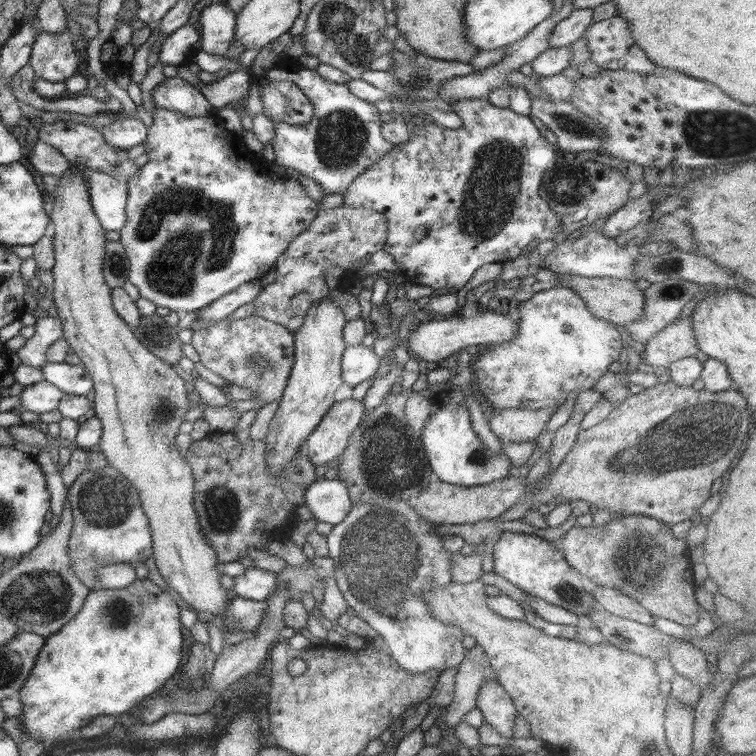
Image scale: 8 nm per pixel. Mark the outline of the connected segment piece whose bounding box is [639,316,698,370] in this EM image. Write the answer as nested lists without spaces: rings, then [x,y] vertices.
[[[690,316],[675,319],[657,332],[640,348],[642,362],[650,368],[663,370],[672,362],[687,357],[695,357],[698,348],[693,339]]]

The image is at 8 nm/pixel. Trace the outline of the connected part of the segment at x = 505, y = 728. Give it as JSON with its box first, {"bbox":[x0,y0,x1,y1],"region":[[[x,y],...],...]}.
{"bbox":[474,679,516,739],"region":[[[483,679],[475,697],[474,707],[501,736],[511,739],[516,710],[505,689],[491,679]]]}

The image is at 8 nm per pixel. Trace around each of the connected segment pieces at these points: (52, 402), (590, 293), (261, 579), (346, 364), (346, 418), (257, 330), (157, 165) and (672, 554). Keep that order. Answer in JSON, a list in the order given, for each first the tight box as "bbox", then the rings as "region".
[{"bbox":[18,380,62,416],"region":[[[41,380],[24,386],[18,395],[20,412],[29,411],[38,416],[57,408],[62,392],[47,381]]]},{"bbox":[556,274,643,326],"region":[[[556,274],[559,283],[556,287],[572,290],[583,301],[585,309],[597,318],[625,326],[635,322],[643,314],[643,292],[637,289],[634,281],[629,279],[617,280],[611,278],[583,278],[569,276],[569,274]]]},{"bbox":[232,567,276,602],"region":[[[251,567],[244,570],[241,576],[232,578],[232,597],[239,597],[255,602],[264,601],[276,587],[275,573]]]},{"bbox":[341,344,379,386],"region":[[[360,344],[347,346],[341,356],[342,382],[347,386],[357,386],[363,380],[371,378],[379,368],[379,358],[372,348]]]},{"bbox":[304,400,363,466],"region":[[[357,400],[334,402],[317,428],[306,438],[304,449],[312,464],[319,466],[338,457],[363,416],[363,404]]]},{"bbox":[190,315,293,404],"region":[[[250,315],[239,320],[228,320],[227,317],[217,323],[209,324],[206,328],[193,332],[190,346],[199,356],[199,361],[213,374],[217,374],[224,382],[233,386],[240,386],[251,391],[251,398],[263,400],[265,404],[275,402],[282,395],[288,376],[293,366],[293,335],[284,326],[274,324]]]},{"bbox":[118,105,319,314],"region":[[[154,105],[152,119],[152,124],[147,126],[146,139],[144,140],[144,152],[149,157],[149,161],[125,182],[126,205],[124,206],[124,211],[126,221],[119,229],[118,239],[123,245],[128,258],[129,275],[127,275],[126,282],[129,282],[139,291],[140,298],[148,300],[155,307],[167,308],[169,311],[180,314],[187,312],[196,313],[203,306],[207,306],[207,304],[211,304],[217,298],[221,298],[223,294],[229,294],[237,286],[254,279],[261,280],[261,277],[266,272],[273,270],[276,258],[300,232],[303,232],[311,224],[319,208],[317,202],[309,198],[307,189],[299,184],[296,179],[270,179],[268,176],[270,164],[247,149],[247,146],[241,140],[241,136],[225,129],[221,119],[216,117],[216,115],[185,116],[172,110],[167,110],[162,106]]]},{"bbox":[556,515,702,626],"region":[[[641,515],[618,516],[601,526],[571,527],[556,543],[568,566],[586,582],[597,586],[620,590],[630,599],[635,599],[652,617],[666,618],[681,626],[693,626],[702,613],[694,599],[697,586],[690,576],[691,563],[687,555],[687,543],[674,539],[670,526],[661,521]]]}]

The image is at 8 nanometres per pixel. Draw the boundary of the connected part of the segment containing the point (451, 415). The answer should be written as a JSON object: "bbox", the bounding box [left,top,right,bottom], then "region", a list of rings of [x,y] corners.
{"bbox":[418,404,511,487],"region":[[[447,404],[437,412],[432,412],[420,428],[418,436],[433,477],[441,482],[460,487],[487,484],[505,478],[511,467],[504,454],[497,455],[489,451],[473,433],[468,412],[462,404]]]}

